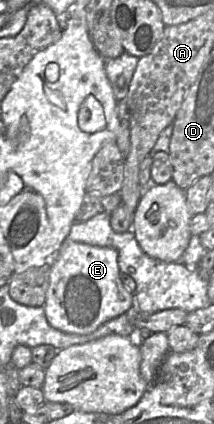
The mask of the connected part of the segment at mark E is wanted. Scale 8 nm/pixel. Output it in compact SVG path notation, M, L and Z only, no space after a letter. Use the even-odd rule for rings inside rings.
M66 239L50 267L43 305L48 323L65 333L85 335L125 313L135 304L135 299L124 287L121 275L115 249Z

